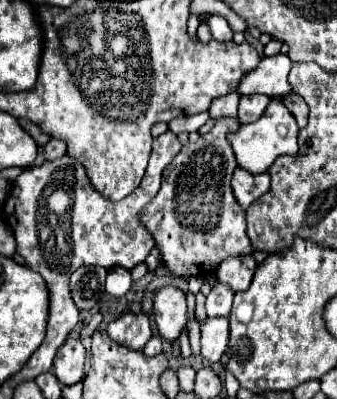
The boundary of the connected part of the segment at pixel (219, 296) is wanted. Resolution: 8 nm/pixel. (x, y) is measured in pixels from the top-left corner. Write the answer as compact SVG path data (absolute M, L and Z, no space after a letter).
M216 283L216 287L206 297L206 313L230 313L233 304L234 293L228 285Z

